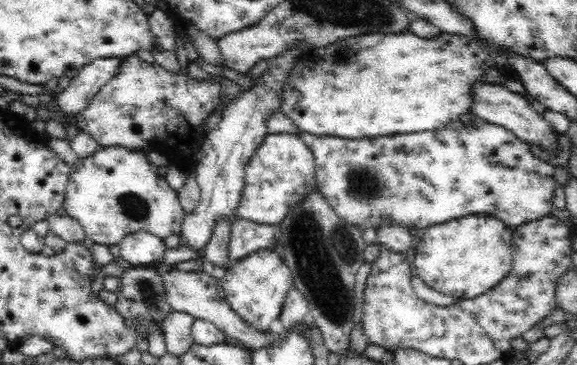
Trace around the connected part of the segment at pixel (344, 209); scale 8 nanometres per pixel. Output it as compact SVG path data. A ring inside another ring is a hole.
M471 112L463 115L461 121L453 121L449 123L445 129L439 131L423 131L419 133L410 133L405 135L390 135L385 137L371 139L343 139L329 134L313 135L309 132L301 132L299 134L303 143L309 148L314 158L314 174L316 177L316 185L321 193L327 198L329 205L337 212L339 217L345 219L349 223L355 224L357 228L373 227L374 229L381 222L391 222L391 224L399 223L409 228L416 228L422 232L426 227L445 223L448 219L457 219L464 215L483 214L495 216L507 227L513 231L522 223L530 222L539 217L552 215L555 213L553 204L553 195L555 195L555 187L557 182L553 176L555 175L554 166L544 162L529 152L530 144L517 139L510 131L507 131L500 125L487 123L484 119L474 116Z

